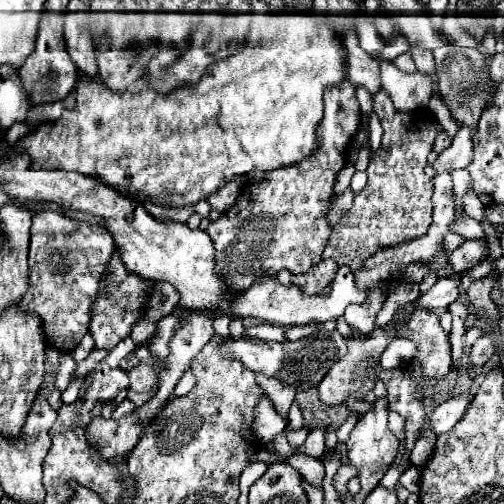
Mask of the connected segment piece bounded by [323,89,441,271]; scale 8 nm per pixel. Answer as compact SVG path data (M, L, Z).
M383 89L373 97L373 111L383 121L385 135L381 147L385 149L381 155L371 159L367 185L355 195L351 209L337 225L333 225L333 233L323 251L323 259L335 259L337 265L347 265L351 271L357 271L369 255L375 255L385 247L423 237L431 225L433 211L433 181L423 173L423 169L433 141L437 133L441 133L441 125L429 111L397 113Z

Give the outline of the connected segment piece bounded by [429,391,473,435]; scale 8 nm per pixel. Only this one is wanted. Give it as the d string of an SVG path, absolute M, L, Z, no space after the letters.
M465 391L457 397L451 397L449 401L441 403L429 417L429 427L441 435L441 433L447 433L455 423L459 423L459 419L465 417L465 411L469 409L473 401L473 393L471 391Z

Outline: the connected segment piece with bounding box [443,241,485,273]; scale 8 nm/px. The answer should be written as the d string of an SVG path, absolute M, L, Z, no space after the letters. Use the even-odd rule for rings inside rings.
M463 241L461 247L457 247L457 249L451 251L451 253L443 251L443 255L445 255L445 259L453 265L453 269L455 269L457 273L461 273L465 267L473 267L473 265L481 259L483 251L485 251L483 241Z

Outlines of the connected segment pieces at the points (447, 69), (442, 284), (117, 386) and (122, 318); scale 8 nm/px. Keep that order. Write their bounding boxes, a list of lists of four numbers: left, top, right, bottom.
[[433,43,497,135],[411,277,459,311],[77,363,129,427],[89,259,151,351]]

